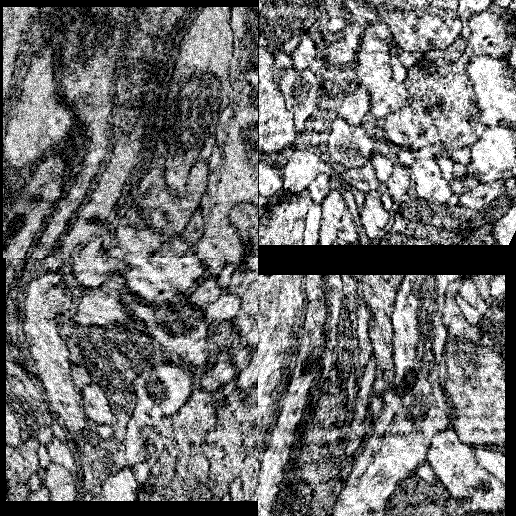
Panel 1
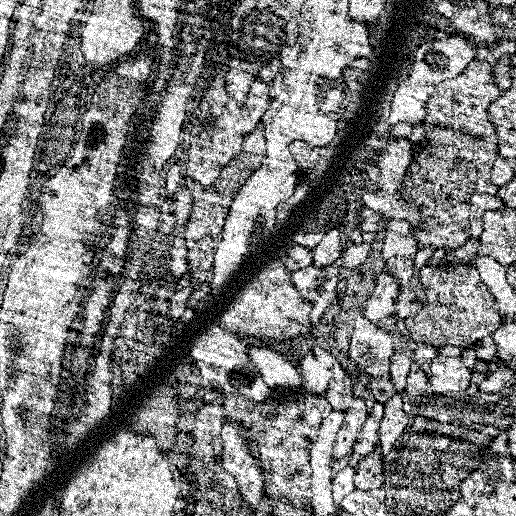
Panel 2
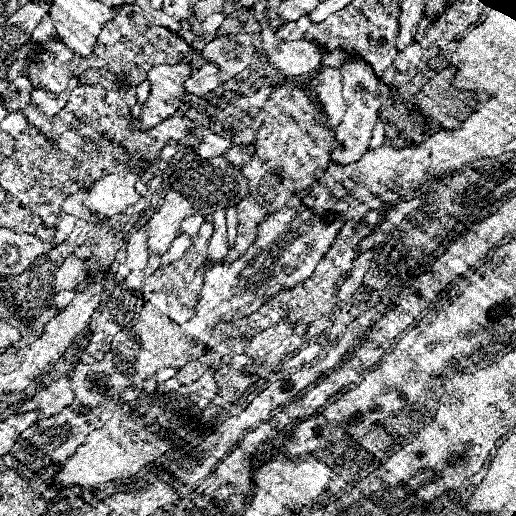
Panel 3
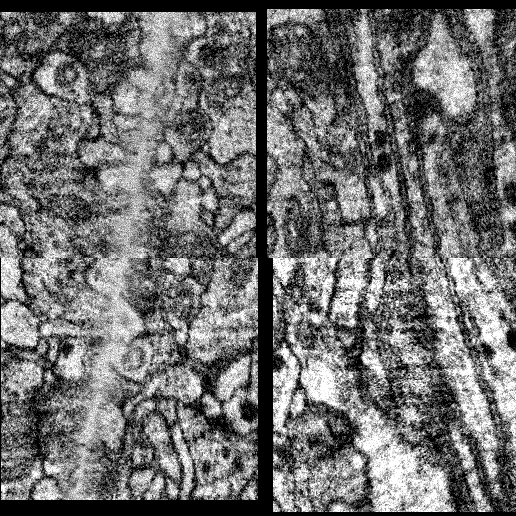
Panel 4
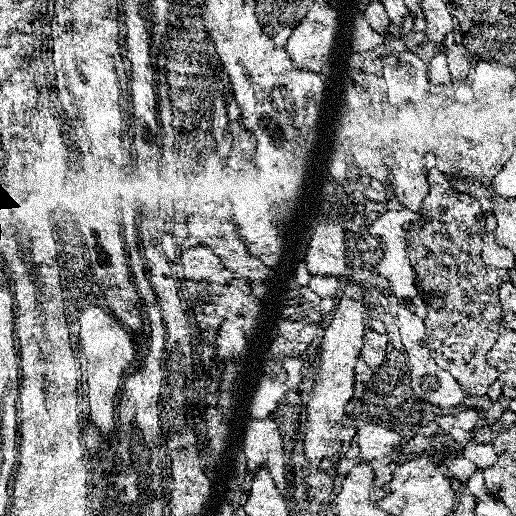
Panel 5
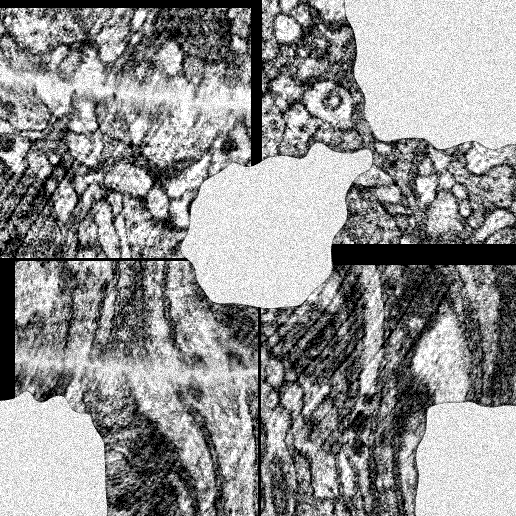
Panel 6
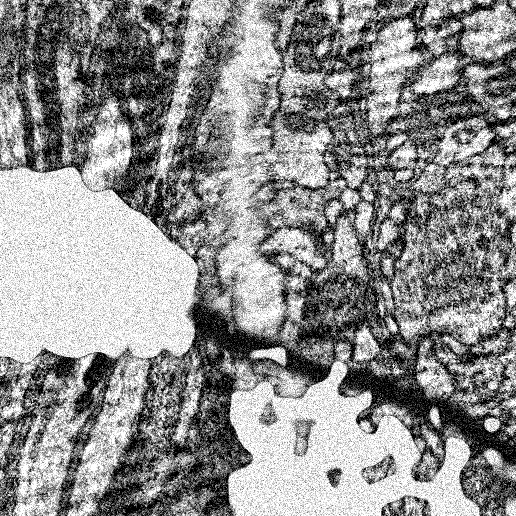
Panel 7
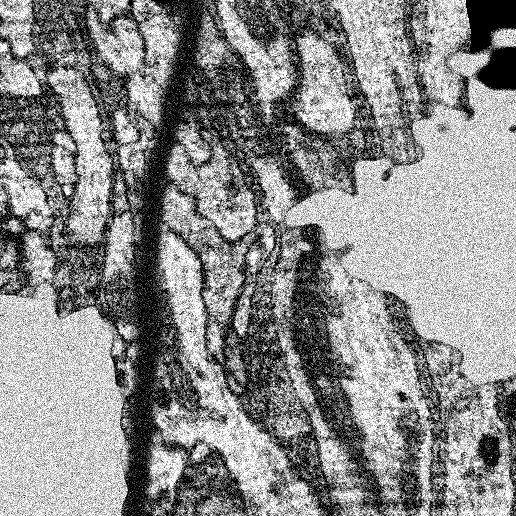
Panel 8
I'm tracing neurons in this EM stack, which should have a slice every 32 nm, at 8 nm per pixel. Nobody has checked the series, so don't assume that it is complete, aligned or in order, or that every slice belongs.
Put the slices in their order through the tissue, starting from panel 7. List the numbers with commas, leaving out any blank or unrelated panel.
7, 6, 4, 3, 1, 5, 2, 8

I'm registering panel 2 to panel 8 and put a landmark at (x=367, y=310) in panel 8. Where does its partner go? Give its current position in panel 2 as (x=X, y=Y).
(x=56, y=233)

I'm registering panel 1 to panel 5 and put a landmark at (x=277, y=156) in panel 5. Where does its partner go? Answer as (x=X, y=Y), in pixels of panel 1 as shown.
(x=407, y=359)

